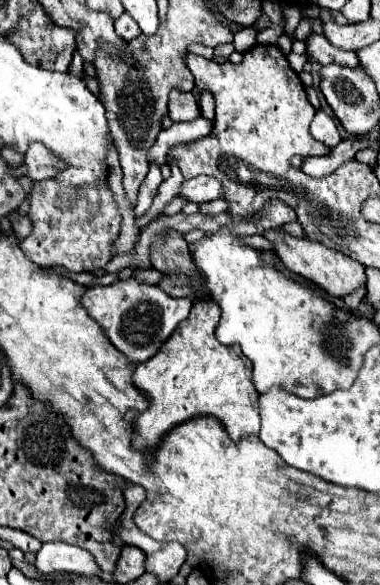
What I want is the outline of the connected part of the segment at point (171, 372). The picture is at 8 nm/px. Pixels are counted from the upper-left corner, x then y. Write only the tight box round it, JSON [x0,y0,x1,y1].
[127,300,261,458]

